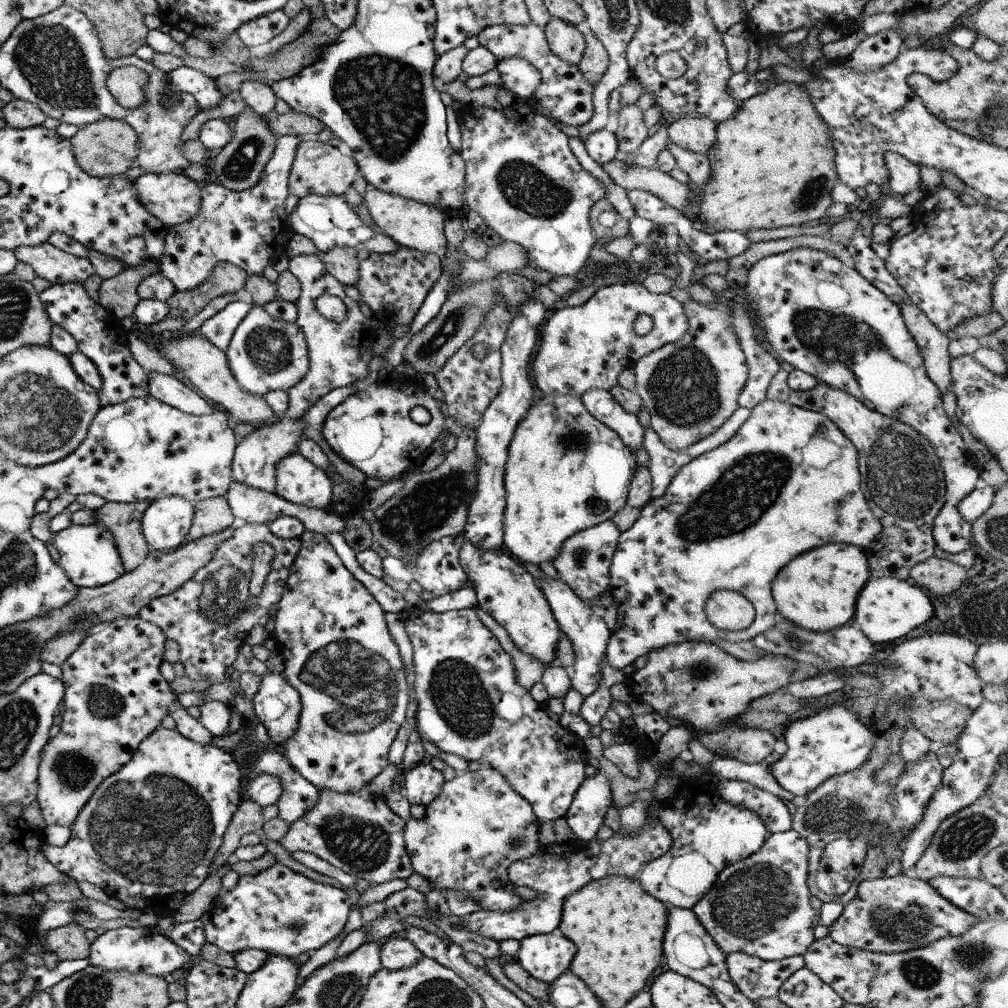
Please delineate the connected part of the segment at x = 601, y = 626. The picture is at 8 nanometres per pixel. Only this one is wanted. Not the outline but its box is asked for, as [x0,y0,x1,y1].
[540,576,611,699]

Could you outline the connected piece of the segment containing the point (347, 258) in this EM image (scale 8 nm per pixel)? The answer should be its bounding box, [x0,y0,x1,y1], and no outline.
[318,246,359,286]

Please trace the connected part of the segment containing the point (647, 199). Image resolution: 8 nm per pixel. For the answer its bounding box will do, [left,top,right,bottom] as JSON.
[627,190,683,227]

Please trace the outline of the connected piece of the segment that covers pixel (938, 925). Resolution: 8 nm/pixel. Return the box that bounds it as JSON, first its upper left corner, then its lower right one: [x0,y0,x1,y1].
[828,873,982,953]

